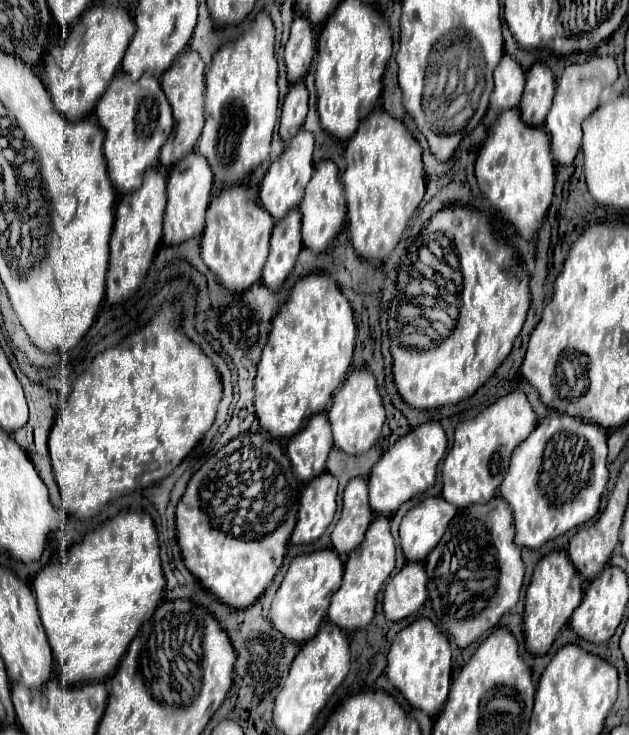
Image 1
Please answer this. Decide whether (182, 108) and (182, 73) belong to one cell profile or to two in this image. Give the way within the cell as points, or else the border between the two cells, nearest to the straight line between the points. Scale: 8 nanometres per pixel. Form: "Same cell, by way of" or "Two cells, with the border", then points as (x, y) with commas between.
Same cell, by way of (185, 105)

